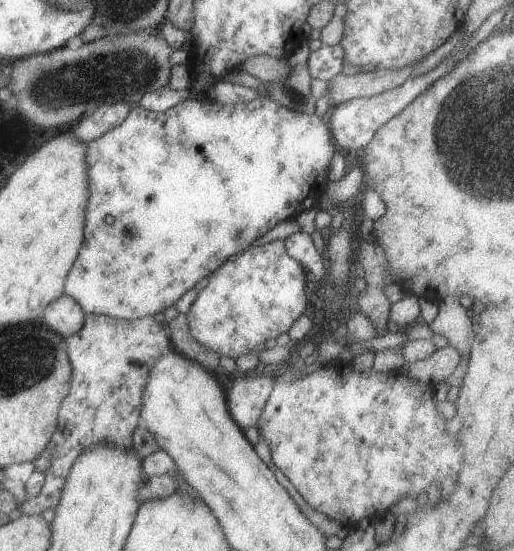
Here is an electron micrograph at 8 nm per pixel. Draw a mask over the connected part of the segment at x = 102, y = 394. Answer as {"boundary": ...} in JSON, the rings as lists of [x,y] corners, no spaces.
{"boundary":[[[94,313],[85,314],[84,325],[80,331],[65,340],[65,346],[72,365],[72,379],[69,383],[68,397],[60,404],[56,431],[47,445],[50,467],[44,472],[45,482],[40,493],[20,504],[16,515],[41,515],[46,509],[56,509],[72,465],[78,455],[88,447],[96,443],[112,443],[128,451],[132,449],[133,431],[137,425],[140,425],[142,391],[148,381],[148,371],[152,363],[160,359],[160,355],[175,351],[161,317],[148,316],[136,320],[119,320]]]}

